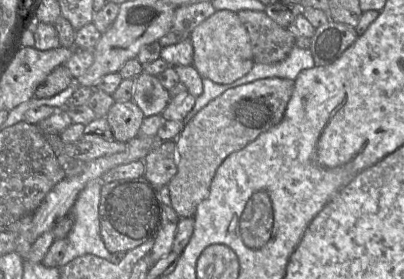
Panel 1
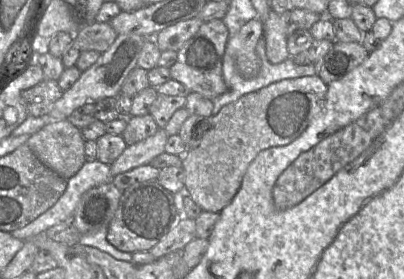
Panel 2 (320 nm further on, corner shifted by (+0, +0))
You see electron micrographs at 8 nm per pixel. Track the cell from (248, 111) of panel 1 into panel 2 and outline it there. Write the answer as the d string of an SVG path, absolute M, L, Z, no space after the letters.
M319 76L274 82L247 93L205 119L200 119L182 159L184 190L202 211L220 213L237 194L255 157L271 147L297 139L321 111L328 86Z

